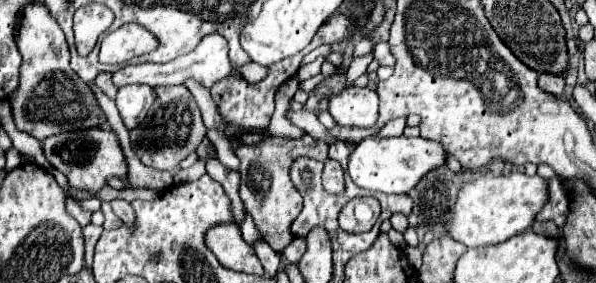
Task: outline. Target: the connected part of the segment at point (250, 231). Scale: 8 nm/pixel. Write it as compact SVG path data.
M245 213L245 219L241 219L241 223L239 223L239 229L241 229L241 235L243 235L243 239L247 241L247 243L251 243L253 245L253 241L255 239L261 239L261 235L257 233L257 227L255 227L255 223L253 223L253 219Z

